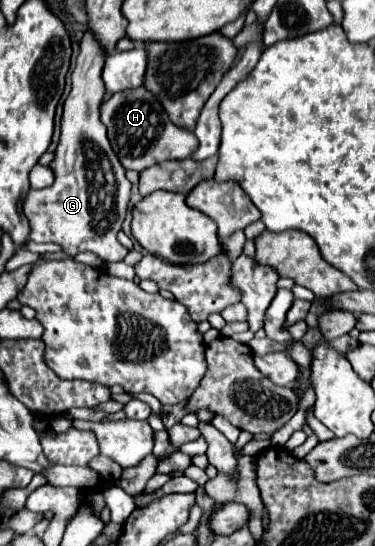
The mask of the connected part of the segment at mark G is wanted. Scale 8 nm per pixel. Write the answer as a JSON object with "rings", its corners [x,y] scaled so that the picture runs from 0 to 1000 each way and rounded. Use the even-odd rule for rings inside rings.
{"rings":[[[221,64],[216,71],[216,90],[205,101],[205,119],[189,137],[195,159],[184,178],[173,181],[168,192],[168,218],[163,218],[163,255],[147,273],[147,295],[136,299],[136,310],[147,313],[147,332],[125,346],[104,350],[77,350],[61,372],[61,390],[77,401],[83,412],[83,441],[93,445],[152,445],[163,456],[184,467],[200,471],[216,460],[243,460],[264,467],[275,478],[328,478],[333,467],[344,463],[317,441],[312,427],[323,419],[323,408],[333,401],[344,357],[349,357],[349,335],[333,324],[333,310],[317,299],[312,284],[301,280],[291,255],[285,255],[285,236],[275,233],[264,218],[264,196],[275,189],[280,159],[269,145],[269,130],[280,119],[280,97],[264,86],[264,79],[243,64]]]}

